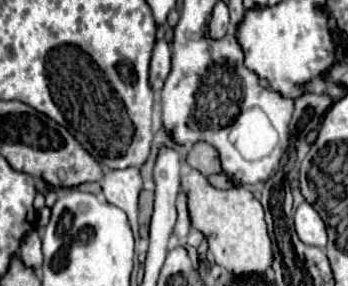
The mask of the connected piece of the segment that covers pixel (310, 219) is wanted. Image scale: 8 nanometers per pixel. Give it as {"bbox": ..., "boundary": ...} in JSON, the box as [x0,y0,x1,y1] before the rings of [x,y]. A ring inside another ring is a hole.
{"bbox":[295,202,327,248],"boundary":[[[303,202],[295,210],[295,230],[297,230],[297,236],[305,244],[317,246],[317,248],[325,248],[327,246],[325,222],[315,212],[315,208],[311,208],[311,204],[307,204],[307,202]]]}

